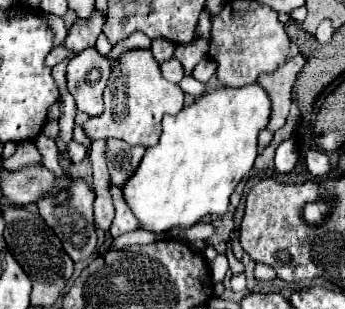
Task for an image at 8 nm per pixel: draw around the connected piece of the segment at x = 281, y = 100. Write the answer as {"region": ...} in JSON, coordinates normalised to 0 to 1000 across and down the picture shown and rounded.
{"region":[[[867,172],[855,184],[843,184],[826,210],[814,210],[803,230],[791,236],[762,236],[745,256],[745,275],[757,275],[774,307],[786,314],[786,379],[780,379],[780,424],[803,424],[826,405],[832,366],[838,366],[838,340],[843,340],[843,288],[849,269],[867,243],[867,230],[884,217],[890,191]]]}

